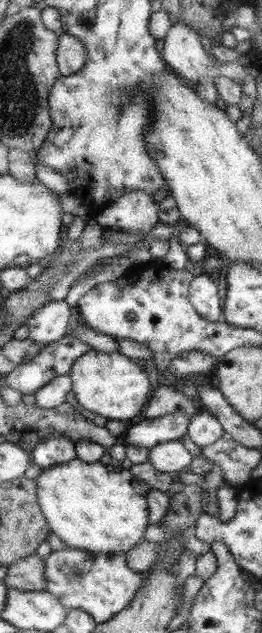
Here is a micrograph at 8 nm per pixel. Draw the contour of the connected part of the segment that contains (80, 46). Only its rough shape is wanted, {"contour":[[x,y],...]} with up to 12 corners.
{"contour":[[62,34],[57,50],[60,75],[72,76],[87,65],[87,46]]}

